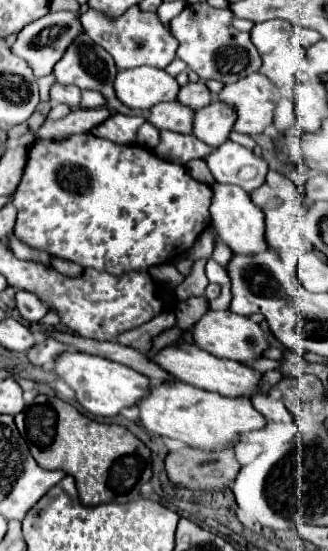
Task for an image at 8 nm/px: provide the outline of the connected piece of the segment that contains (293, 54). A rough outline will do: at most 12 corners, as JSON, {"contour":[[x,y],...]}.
{"contour":[[276,19],[250,31],[262,73],[278,87],[308,67],[290,43],[292,25]]}

